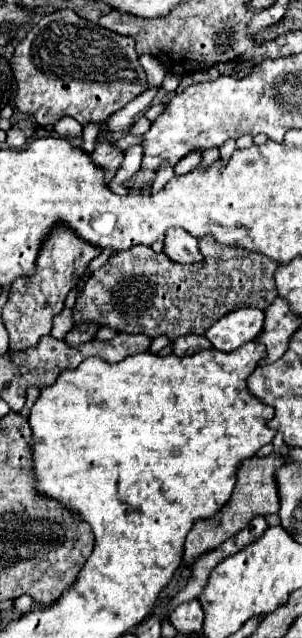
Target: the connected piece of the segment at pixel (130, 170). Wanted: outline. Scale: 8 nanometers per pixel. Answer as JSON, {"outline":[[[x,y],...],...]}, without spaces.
{"outline":[[[140,144],[126,149],[123,162],[118,168],[113,180],[108,184],[110,190],[118,195],[128,194],[130,190],[125,188],[123,183],[140,170],[142,160],[143,148]]]}

